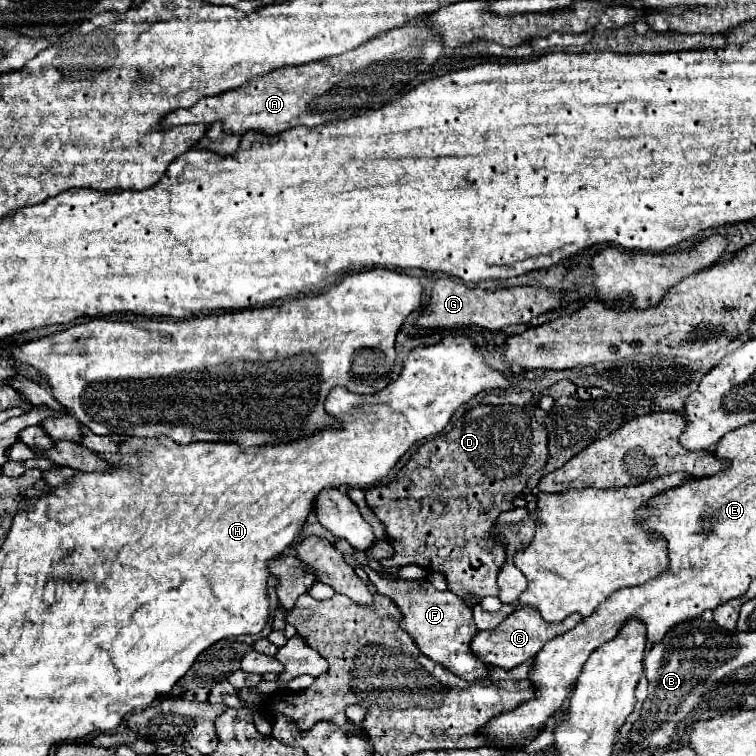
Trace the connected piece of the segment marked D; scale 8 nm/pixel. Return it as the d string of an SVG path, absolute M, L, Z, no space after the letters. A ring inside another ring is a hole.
M532 404L476 406L458 418L448 432L426 442L390 484L366 488L366 502L376 518L386 526L388 542L394 548L392 560L382 564L416 564L430 572L442 572L446 576L448 590L462 600L466 600L466 594L498 596L496 578L506 560L506 550L500 542L496 542L494 526L502 512L514 508L512 500L526 490L528 478L542 470L548 460L544 416L546 412Z

